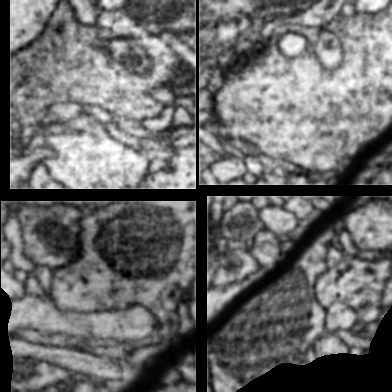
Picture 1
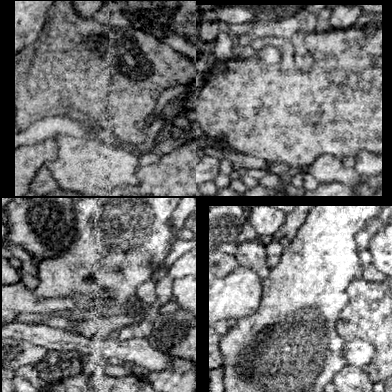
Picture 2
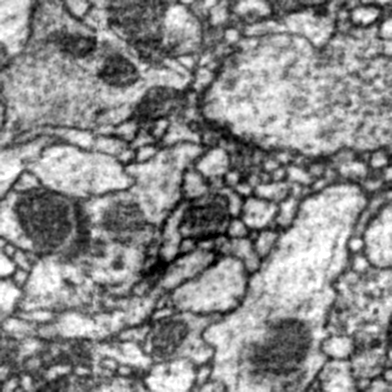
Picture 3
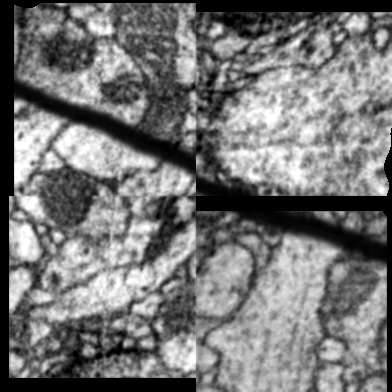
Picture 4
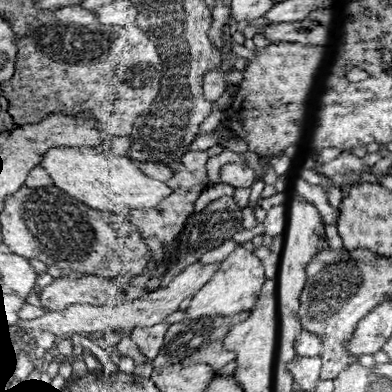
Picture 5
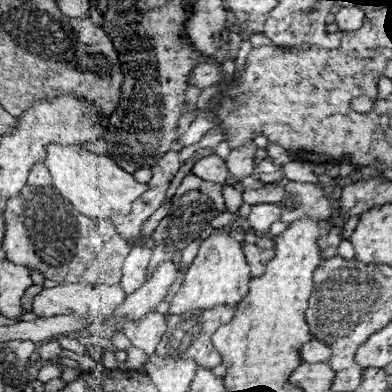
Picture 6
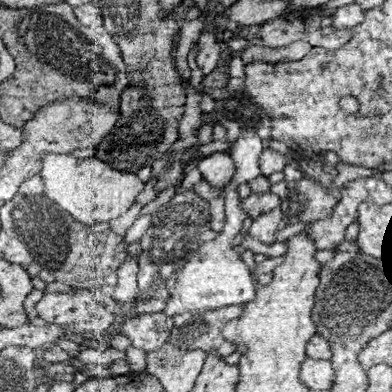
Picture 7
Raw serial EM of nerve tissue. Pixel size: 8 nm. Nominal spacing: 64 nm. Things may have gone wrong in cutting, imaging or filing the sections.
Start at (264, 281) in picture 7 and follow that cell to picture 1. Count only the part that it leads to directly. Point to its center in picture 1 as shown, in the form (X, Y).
(266, 250)

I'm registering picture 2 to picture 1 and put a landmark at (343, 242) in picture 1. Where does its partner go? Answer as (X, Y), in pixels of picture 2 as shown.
(367, 268)

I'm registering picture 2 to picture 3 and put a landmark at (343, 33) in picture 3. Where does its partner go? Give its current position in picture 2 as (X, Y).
(322, 35)

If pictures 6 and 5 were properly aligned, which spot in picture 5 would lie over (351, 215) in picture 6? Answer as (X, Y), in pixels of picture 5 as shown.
(330, 200)

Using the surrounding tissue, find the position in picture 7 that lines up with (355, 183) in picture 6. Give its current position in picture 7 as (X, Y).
(345, 180)

